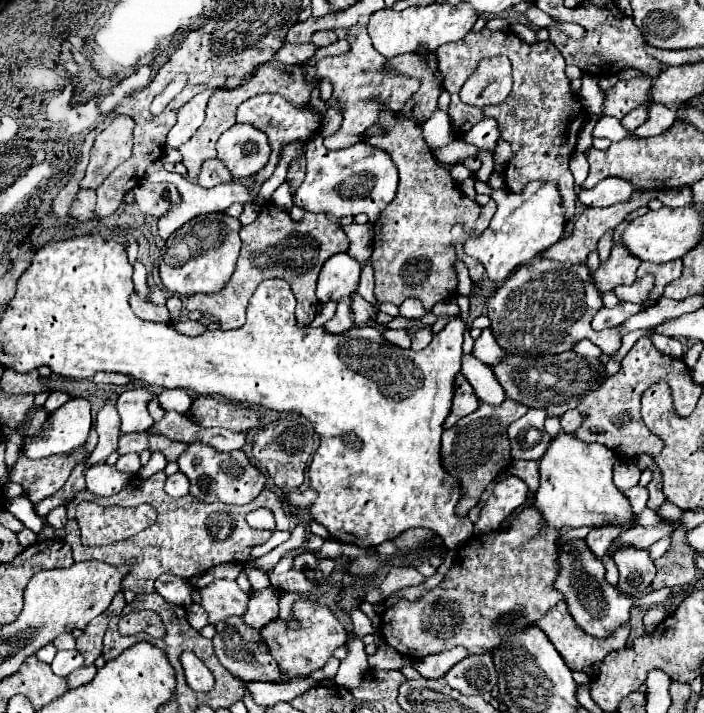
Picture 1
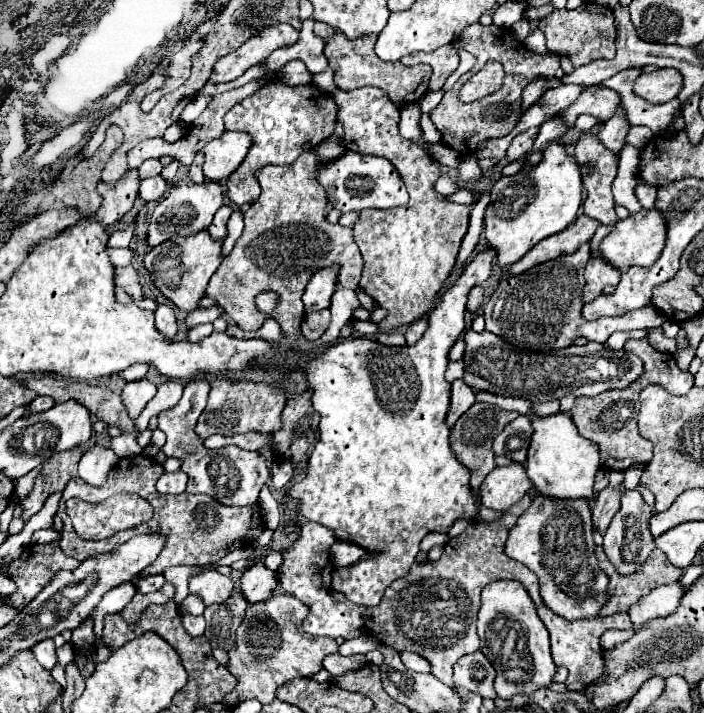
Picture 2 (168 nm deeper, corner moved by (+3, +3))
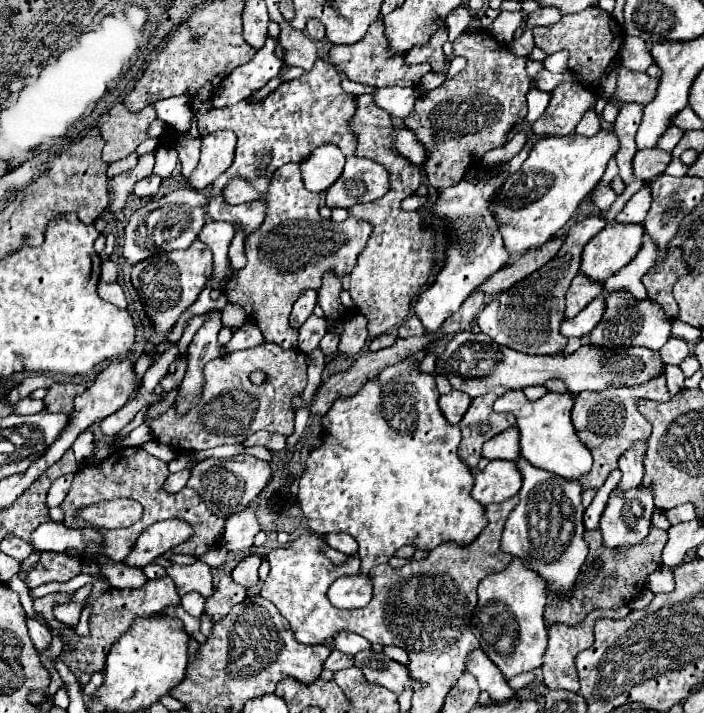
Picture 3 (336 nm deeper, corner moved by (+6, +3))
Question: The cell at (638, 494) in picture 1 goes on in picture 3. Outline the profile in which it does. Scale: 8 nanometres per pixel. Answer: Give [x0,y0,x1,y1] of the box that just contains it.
[600,491,654,549]

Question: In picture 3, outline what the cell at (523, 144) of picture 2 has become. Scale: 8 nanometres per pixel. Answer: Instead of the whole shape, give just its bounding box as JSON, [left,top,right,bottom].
[532,83,598,135]

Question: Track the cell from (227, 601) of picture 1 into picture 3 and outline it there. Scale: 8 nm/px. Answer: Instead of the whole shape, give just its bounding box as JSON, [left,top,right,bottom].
[166,561,216,599]

